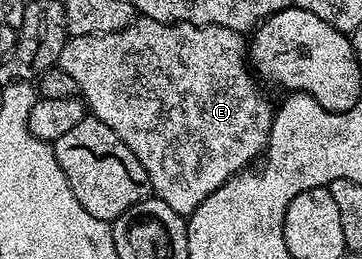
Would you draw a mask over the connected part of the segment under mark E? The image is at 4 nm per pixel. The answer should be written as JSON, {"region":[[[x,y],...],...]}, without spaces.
{"region":[[[138,16],[130,25],[114,33],[69,37],[59,55],[57,65],[62,71],[71,75],[72,79],[75,79],[78,84],[78,94],[83,98],[88,112],[98,117],[103,123],[107,123],[107,127],[111,127],[111,131],[115,131],[115,135],[119,135],[119,139],[127,143],[135,159],[143,163],[143,171],[147,171],[149,176],[149,188],[155,196],[163,203],[167,203],[171,211],[188,215],[195,211],[195,207],[199,207],[199,203],[203,203],[203,199],[207,199],[207,195],[211,195],[219,186],[225,185],[250,163],[256,162],[264,154],[265,146],[269,144],[275,105],[274,102],[269,102],[269,97],[261,90],[260,83],[249,74],[249,65],[245,62],[245,40],[242,34],[227,27],[182,25]]]}

